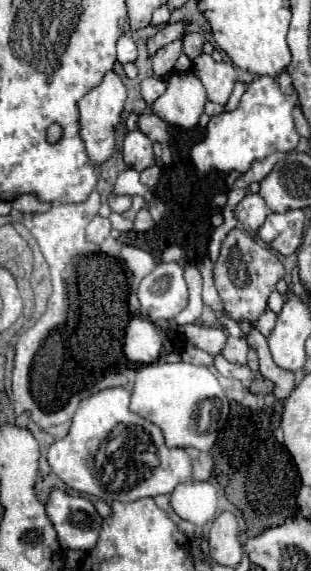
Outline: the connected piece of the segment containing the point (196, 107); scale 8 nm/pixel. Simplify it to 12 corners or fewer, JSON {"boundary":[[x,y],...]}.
{"boundary":[[173,72],[153,112],[193,128],[207,92],[193,72]]}

